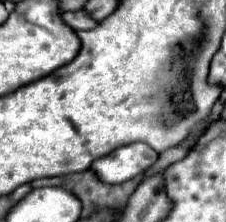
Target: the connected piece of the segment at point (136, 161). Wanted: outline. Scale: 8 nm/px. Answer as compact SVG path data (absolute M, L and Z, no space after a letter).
M131 143L95 161L91 169L105 183L123 183L147 171L155 161L157 153L151 147L147 147L147 143Z

